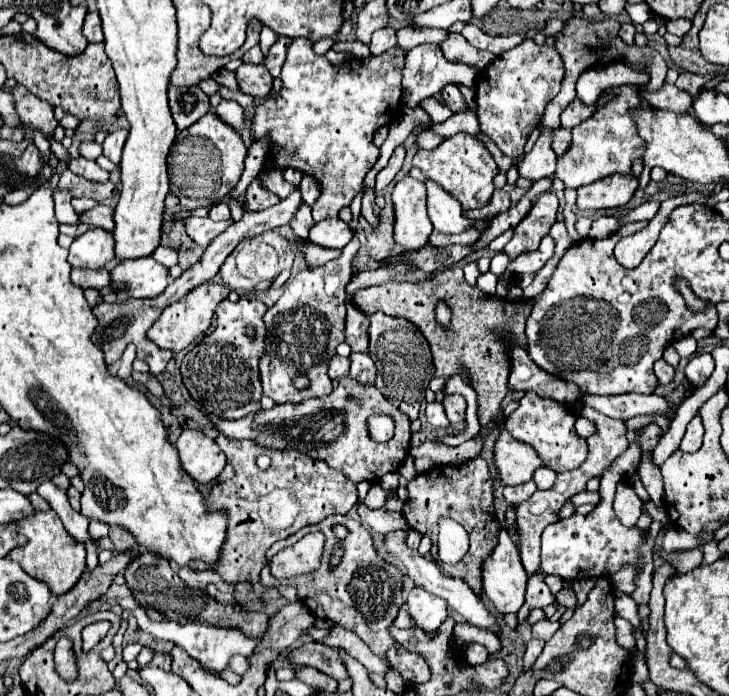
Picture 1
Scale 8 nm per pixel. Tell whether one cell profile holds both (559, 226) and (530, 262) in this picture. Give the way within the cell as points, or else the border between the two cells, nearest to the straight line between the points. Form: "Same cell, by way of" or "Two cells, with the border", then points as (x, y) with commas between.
Two cells, with the border (549, 234), (553, 238), (553, 241), (555, 242), (554, 255), (552, 256), (553, 261)

